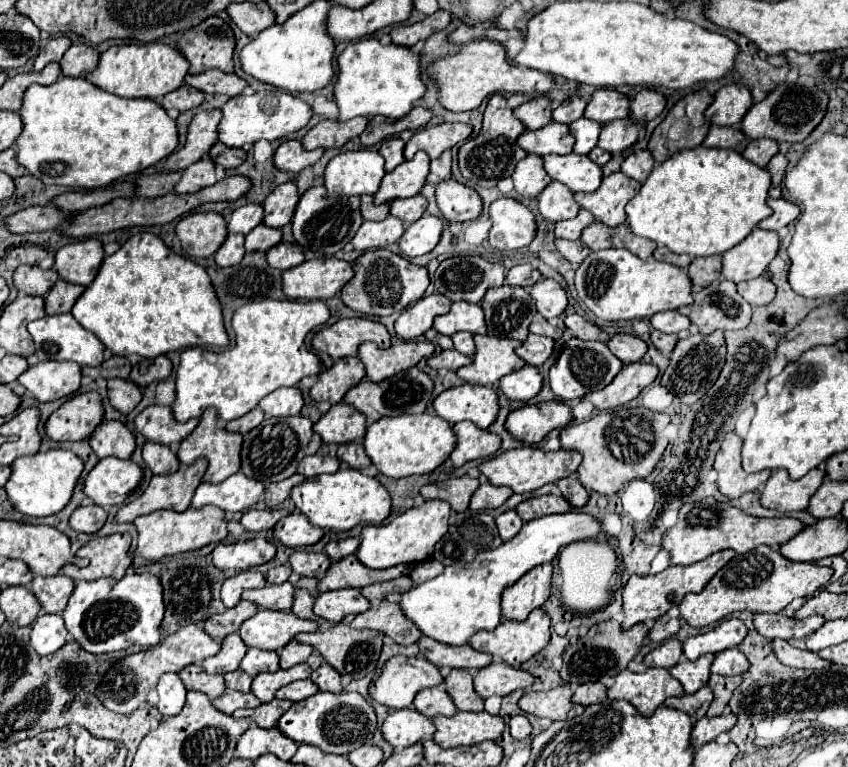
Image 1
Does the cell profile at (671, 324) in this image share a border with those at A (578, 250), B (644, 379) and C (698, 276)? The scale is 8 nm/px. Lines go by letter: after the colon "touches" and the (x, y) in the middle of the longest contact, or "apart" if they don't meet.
A: apart
B: apart
C: apart

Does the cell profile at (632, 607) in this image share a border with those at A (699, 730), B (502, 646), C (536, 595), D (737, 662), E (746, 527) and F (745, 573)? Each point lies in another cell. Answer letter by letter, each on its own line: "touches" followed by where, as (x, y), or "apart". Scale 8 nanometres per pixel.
A: apart
B: apart
C: apart
D: apart
E: touches (706, 557)
F: touches (707, 582)

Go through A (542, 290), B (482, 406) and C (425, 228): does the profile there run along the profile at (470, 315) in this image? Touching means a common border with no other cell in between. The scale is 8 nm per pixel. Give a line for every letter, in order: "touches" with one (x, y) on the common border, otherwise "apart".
A: apart
B: apart
C: apart

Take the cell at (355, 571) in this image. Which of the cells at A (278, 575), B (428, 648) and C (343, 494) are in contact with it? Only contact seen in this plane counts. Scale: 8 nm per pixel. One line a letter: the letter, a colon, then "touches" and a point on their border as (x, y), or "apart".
A: apart
B: apart
C: apart

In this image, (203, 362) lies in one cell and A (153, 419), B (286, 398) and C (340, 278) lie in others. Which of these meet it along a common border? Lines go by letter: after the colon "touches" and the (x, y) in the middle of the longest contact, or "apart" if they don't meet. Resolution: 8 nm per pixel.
A: touches (177, 420)
B: touches (275, 390)
C: touches (304, 299)

